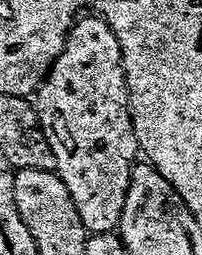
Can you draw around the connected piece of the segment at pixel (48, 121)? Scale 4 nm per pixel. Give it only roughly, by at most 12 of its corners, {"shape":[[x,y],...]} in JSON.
{"shape":[[106,18],[76,21],[33,105],[88,234],[140,148]]}

